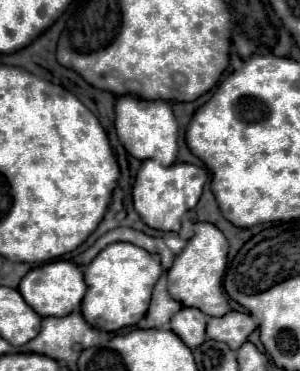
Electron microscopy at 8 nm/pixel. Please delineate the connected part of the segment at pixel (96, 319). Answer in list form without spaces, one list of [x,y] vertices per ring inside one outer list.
[[[115,242],[113,246],[107,246],[85,268],[87,294],[81,304],[81,314],[93,328],[105,332],[117,332],[127,326],[135,326],[149,308],[151,292],[161,272],[163,268],[157,254],[149,254],[131,242]]]

